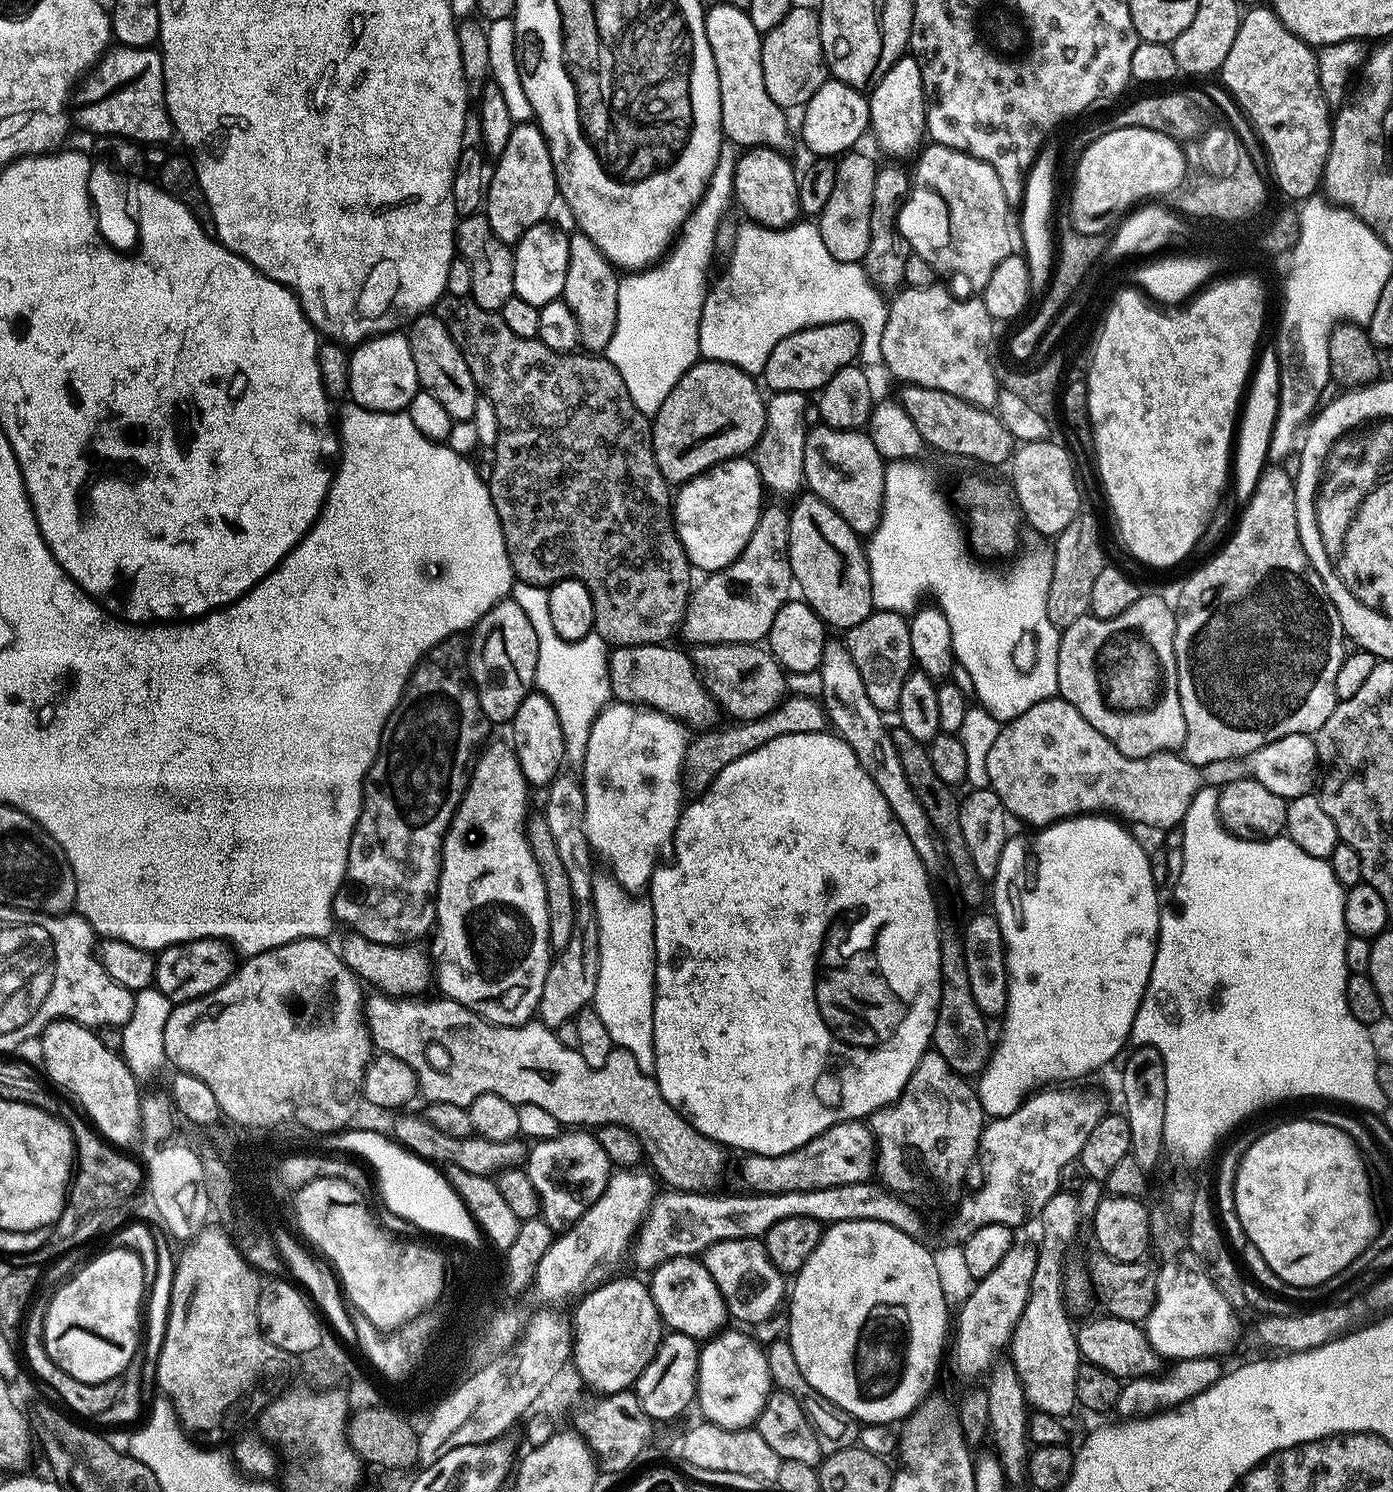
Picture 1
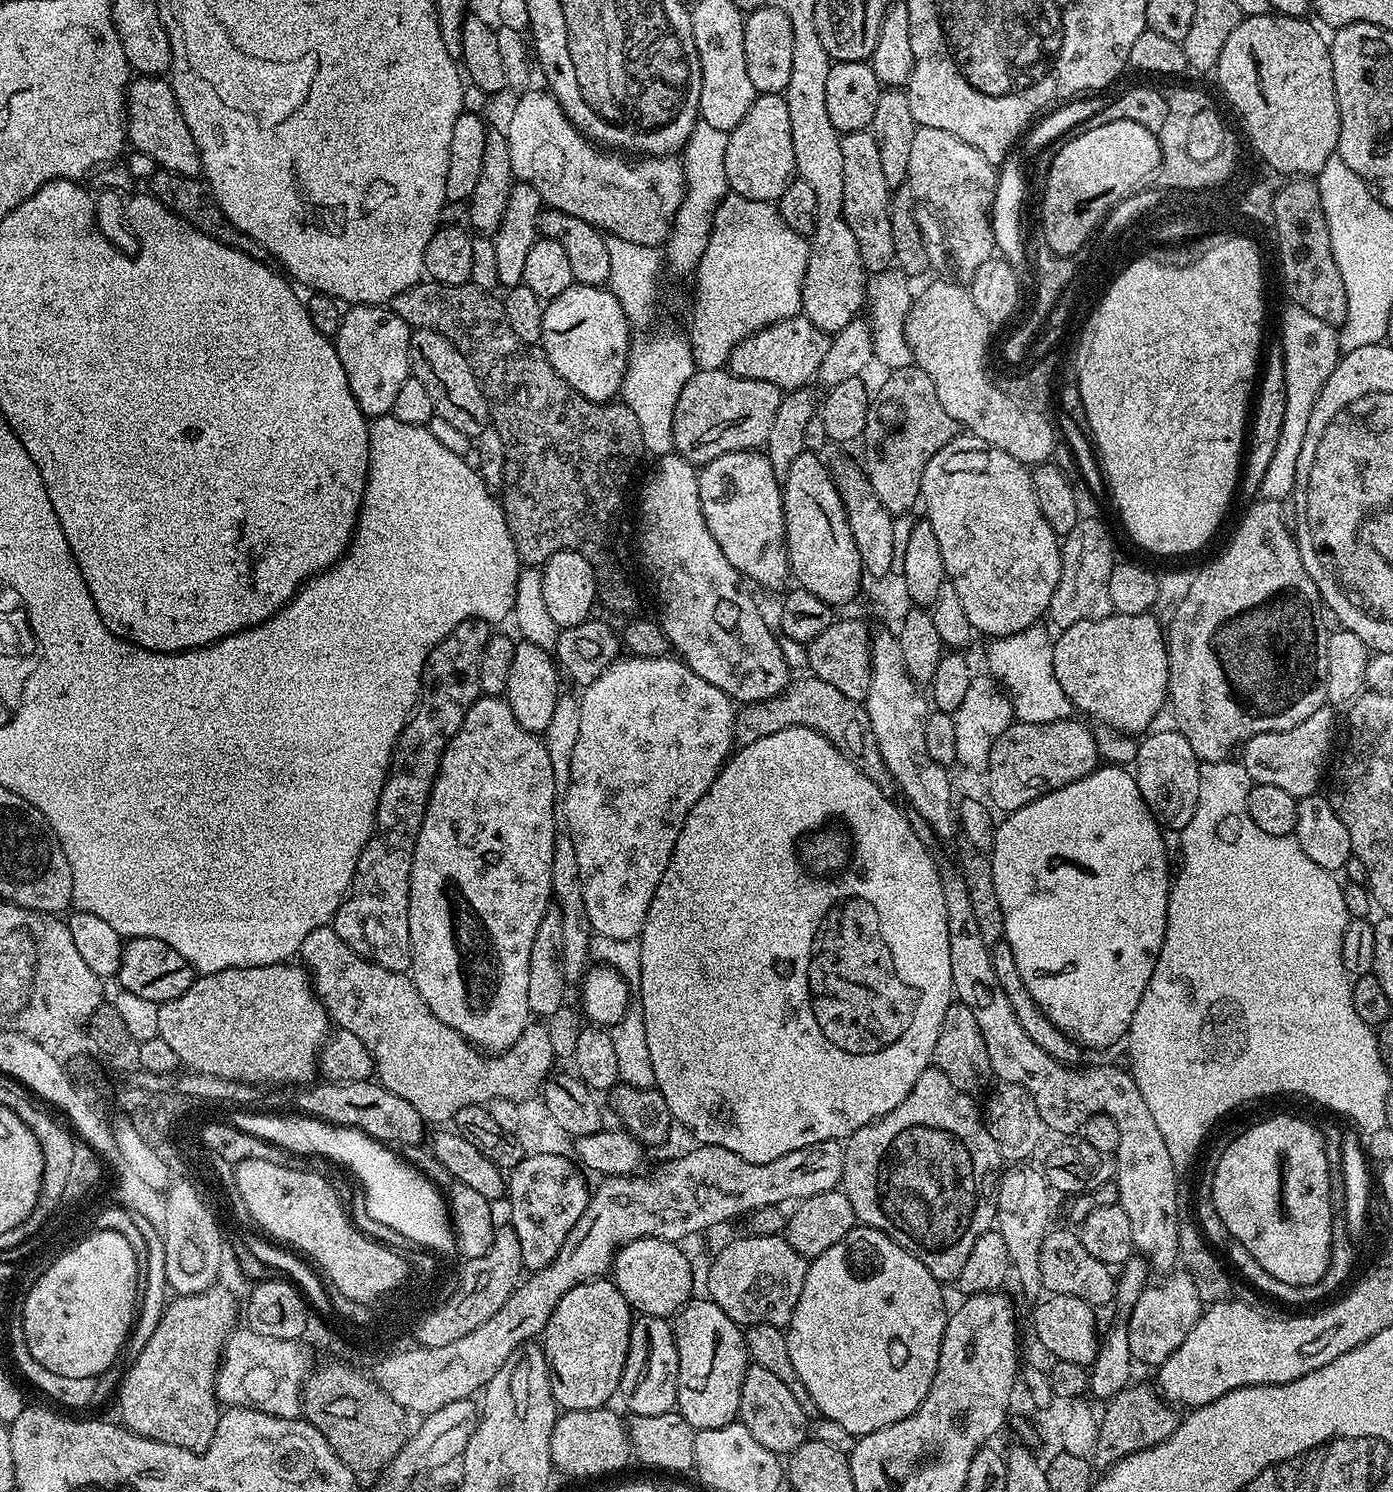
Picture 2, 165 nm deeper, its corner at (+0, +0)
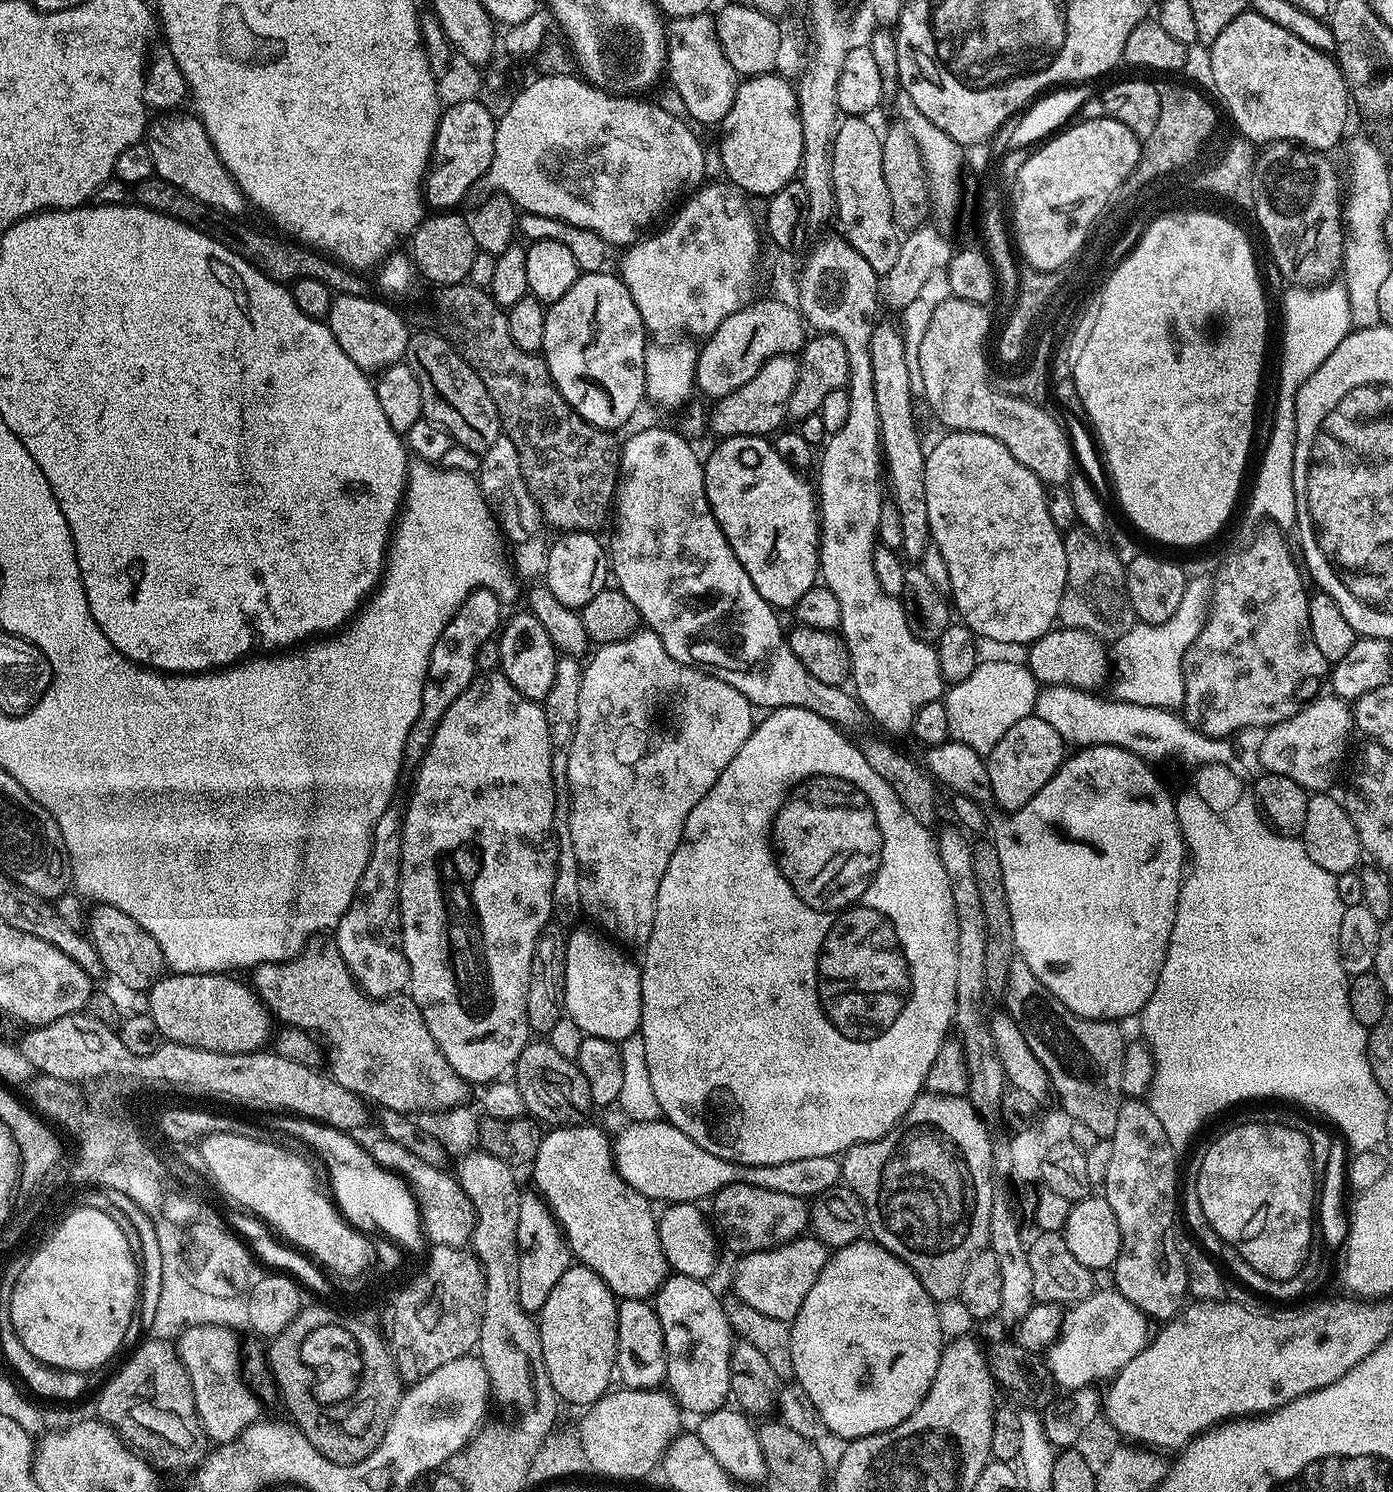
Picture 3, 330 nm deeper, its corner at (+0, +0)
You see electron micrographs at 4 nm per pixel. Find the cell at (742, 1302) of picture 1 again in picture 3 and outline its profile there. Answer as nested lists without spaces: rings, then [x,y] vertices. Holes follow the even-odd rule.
[[[805,1234],[798,1240],[792,1240],[780,1248],[771,1248],[761,1252],[745,1252],[736,1264],[736,1273],[732,1276],[734,1294],[746,1306],[754,1306],[769,1318],[792,1321],[802,1310],[802,1302],[806,1302],[806,1294],[810,1294],[810,1286],[818,1282],[818,1274],[826,1266],[829,1249],[811,1234]]]

